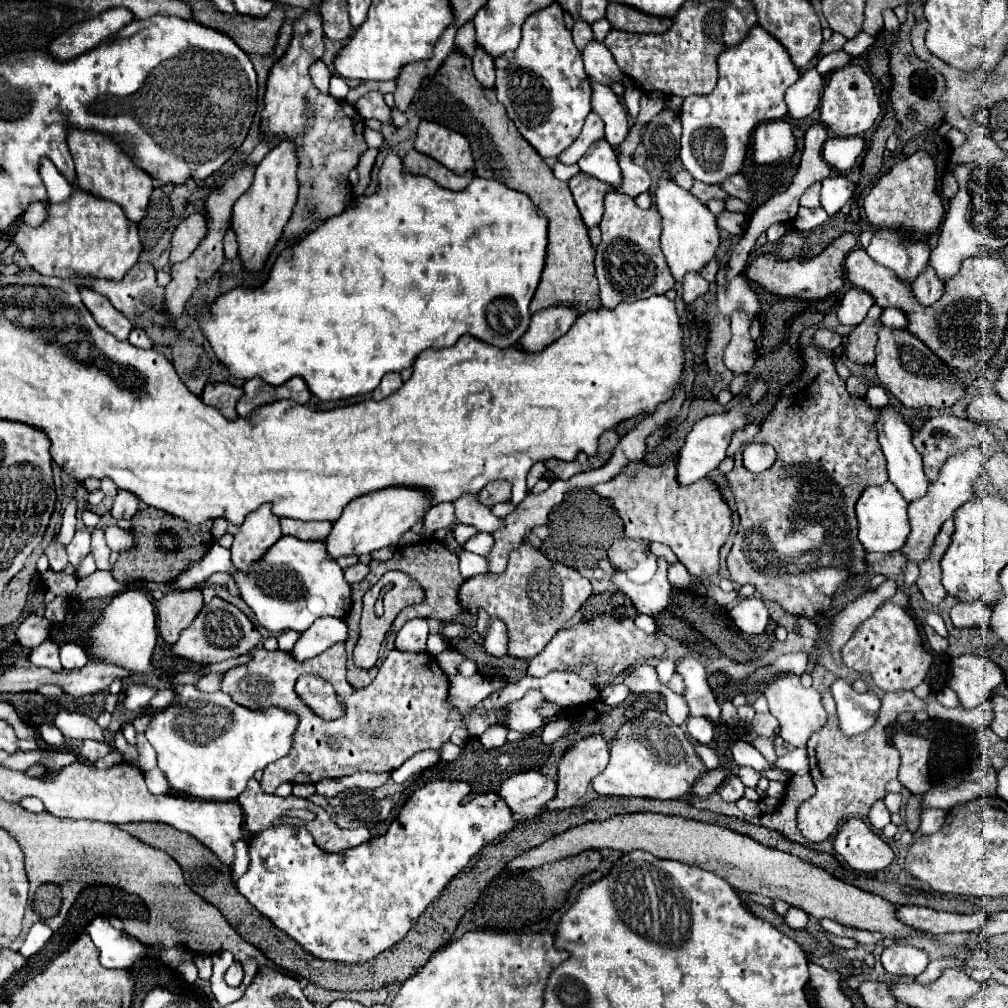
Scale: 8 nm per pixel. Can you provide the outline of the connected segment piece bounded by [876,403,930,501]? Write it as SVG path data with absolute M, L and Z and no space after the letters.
M892 403L884 405L884 407L876 407L876 429L878 429L878 441L882 445L882 451L886 455L886 461L888 461L888 475L890 475L890 481L896 483L896 487L900 489L900 493L904 495L906 501L914 501L916 497L922 497L930 485L930 481L926 479L924 475L924 469L922 469L922 459L920 459L920 453L914 449L912 445L912 429L910 425L906 423L902 411L898 407L894 407Z

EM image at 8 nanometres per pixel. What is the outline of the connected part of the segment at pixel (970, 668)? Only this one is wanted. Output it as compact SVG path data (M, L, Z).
M962 655L952 659L950 689L956 691L962 709L976 709L1004 681L1000 667L982 655Z

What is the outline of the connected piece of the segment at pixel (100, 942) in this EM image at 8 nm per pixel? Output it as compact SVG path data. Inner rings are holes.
M96 917L90 923L88 933L94 945L100 949L100 959L110 969L130 969L146 955L146 945L126 935L124 931L114 929L108 919Z

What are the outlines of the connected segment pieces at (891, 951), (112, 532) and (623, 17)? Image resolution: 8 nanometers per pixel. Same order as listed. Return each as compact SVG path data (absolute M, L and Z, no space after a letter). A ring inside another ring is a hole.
M894 943L884 949L880 961L884 969L892 975L918 977L928 965L928 955L922 949L916 949L904 943Z
M112 525L112 527L106 527L104 533L106 533L106 543L112 551L124 551L132 547L132 535L128 531Z
M620 3L608 5L606 19L612 23L614 29L632 31L632 33L664 33L672 25L672 21L666 17L654 17L648 13L644 15L642 11Z

